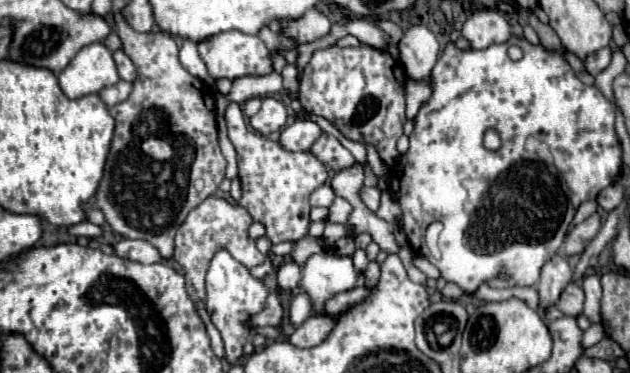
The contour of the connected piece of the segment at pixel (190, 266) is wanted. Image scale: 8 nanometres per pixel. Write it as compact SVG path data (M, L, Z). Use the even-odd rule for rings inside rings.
M208 197L196 209L190 211L190 215L186 217L186 221L180 225L176 233L176 261L184 267L186 289L194 301L206 299L204 277L206 277L210 259L214 257L214 251L226 249L232 257L236 257L236 261L240 261L248 269L264 263L266 257L256 249L256 241L248 237L250 225L252 225L250 213L244 207L236 203L228 203L226 199L220 199L220 197Z

